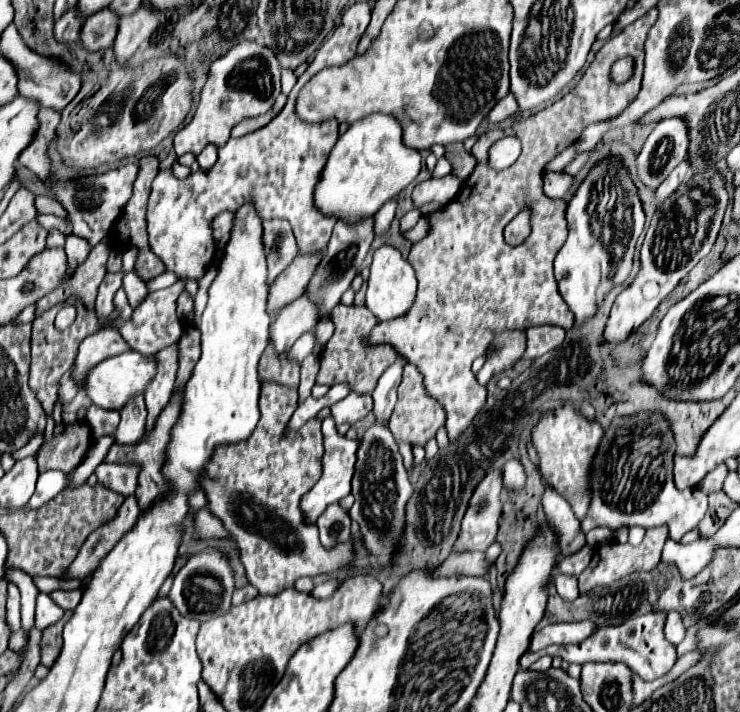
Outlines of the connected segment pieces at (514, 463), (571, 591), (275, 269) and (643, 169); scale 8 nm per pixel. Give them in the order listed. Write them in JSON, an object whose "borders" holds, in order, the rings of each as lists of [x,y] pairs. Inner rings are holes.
{"borders":[[[[510,459],[504,467],[502,467],[502,475],[504,475],[504,485],[510,489],[522,489],[524,481],[526,481],[526,473],[520,465],[518,459]]],[[[558,573],[556,579],[554,579],[554,585],[556,585],[556,591],[562,599],[566,601],[572,601],[578,597],[578,585],[576,585],[576,577],[574,575],[562,575]]],[[[282,219],[264,221],[264,247],[268,259],[268,283],[272,283],[298,253],[290,223]]],[[[670,117],[656,125],[638,155],[638,171],[644,185],[656,189],[668,173],[688,155],[688,123]]]]}

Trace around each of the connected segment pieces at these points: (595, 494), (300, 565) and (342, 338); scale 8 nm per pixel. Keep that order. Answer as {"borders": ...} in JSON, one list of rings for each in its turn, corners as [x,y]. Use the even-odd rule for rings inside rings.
{"borders":[[[[644,411],[612,419],[598,445],[598,455],[590,471],[592,499],[590,511],[580,521],[582,533],[594,527],[652,529],[666,525],[669,538],[680,541],[684,533],[692,531],[708,509],[708,497],[700,489],[676,489],[672,479],[674,453],[674,435],[662,415]]],[[[262,381],[258,427],[246,441],[218,447],[210,457],[210,463],[206,463],[206,471],[202,471],[200,475],[200,487],[206,493],[210,513],[216,515],[226,527],[226,531],[234,537],[240,549],[240,559],[246,567],[248,581],[260,593],[280,593],[282,589],[292,587],[298,577],[316,577],[324,573],[324,563],[336,563],[336,569],[342,569],[346,565],[352,565],[356,555],[352,537],[346,543],[338,543],[332,549],[326,549],[320,545],[317,526],[304,521],[300,497],[306,495],[306,491],[312,489],[314,483],[320,479],[320,461],[324,455],[323,434],[321,422],[317,418],[310,419],[296,431],[290,431],[288,421],[294,409],[296,389],[282,387],[274,381]],[[340,547],[344,547],[342,559],[338,557],[338,551],[342,551]]],[[[338,303],[332,309],[332,321],[336,325],[334,335],[324,347],[324,353],[320,355],[320,373],[316,383],[318,385],[336,385],[336,383],[348,383],[358,393],[372,393],[376,387],[378,377],[384,373],[384,369],[396,361],[398,353],[390,345],[376,345],[368,347],[364,345],[364,337],[372,331],[372,327],[378,323],[376,317],[366,307],[346,307]]]]}

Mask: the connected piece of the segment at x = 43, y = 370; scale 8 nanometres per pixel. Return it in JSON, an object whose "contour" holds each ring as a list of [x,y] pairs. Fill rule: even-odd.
{"contour":[[[68,297],[64,303],[70,303],[78,309],[78,319],[66,329],[66,331],[58,331],[54,327],[54,317],[56,317],[56,311],[60,309],[60,305],[56,307],[50,307],[48,311],[44,311],[42,315],[38,315],[34,321],[32,321],[32,365],[30,365],[30,387],[36,391],[36,397],[38,401],[42,403],[44,411],[50,415],[52,413],[52,407],[54,407],[54,401],[58,397],[58,383],[60,383],[60,377],[72,369],[74,361],[76,361],[76,355],[78,355],[78,345],[84,337],[96,333],[98,329],[104,329],[106,325],[112,325],[114,319],[120,317],[120,311],[114,309],[106,319],[100,319],[96,315],[96,311],[90,311],[84,307],[84,303],[78,299],[78,297]]]}

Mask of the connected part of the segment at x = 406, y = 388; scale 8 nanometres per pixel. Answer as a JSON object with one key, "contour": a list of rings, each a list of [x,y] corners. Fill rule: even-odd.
{"contour":[[[406,363],[404,367],[404,379],[400,383],[400,395],[398,395],[398,403],[394,407],[394,413],[390,417],[390,431],[398,441],[406,441],[408,445],[426,445],[426,441],[430,437],[436,435],[438,427],[444,425],[446,415],[442,405],[428,395],[428,391],[424,391],[424,383],[422,383],[422,375],[420,371]]]}

